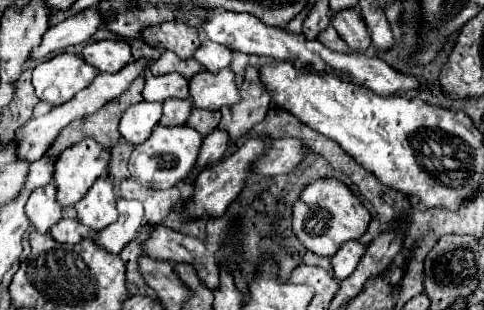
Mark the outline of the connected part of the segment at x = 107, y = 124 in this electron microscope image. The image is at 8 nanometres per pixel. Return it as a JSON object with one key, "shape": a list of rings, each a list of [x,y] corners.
{"shape":[[[138,79],[138,83],[132,83],[130,89],[126,91],[126,95],[122,95],[122,99],[114,99],[114,103],[106,103],[106,107],[102,107],[102,111],[96,111],[94,115],[88,115],[86,119],[80,119],[78,123],[70,123],[70,127],[64,127],[62,133],[58,135],[58,139],[52,143],[52,147],[48,149],[48,159],[52,163],[58,161],[60,153],[68,147],[72,147],[74,143],[90,137],[94,139],[98,145],[112,149],[120,135],[118,135],[118,121],[122,117],[122,113],[130,107],[142,101],[142,83],[144,79]]]}

